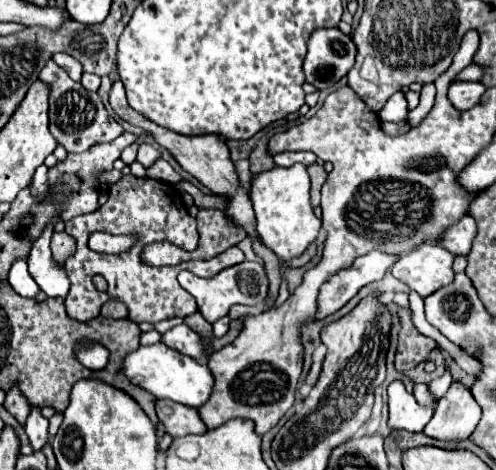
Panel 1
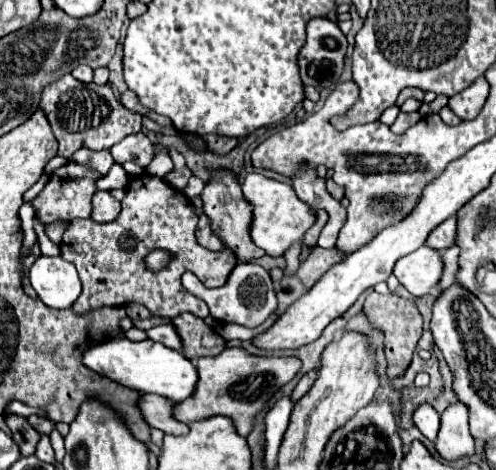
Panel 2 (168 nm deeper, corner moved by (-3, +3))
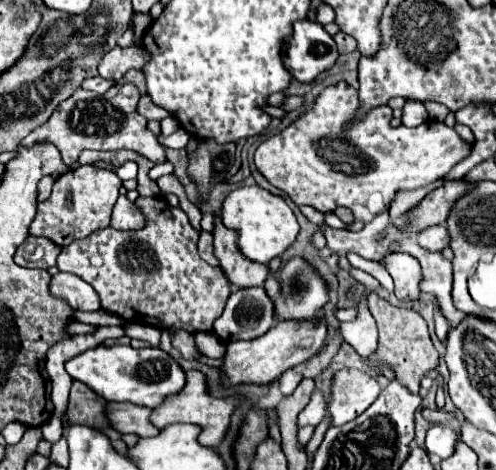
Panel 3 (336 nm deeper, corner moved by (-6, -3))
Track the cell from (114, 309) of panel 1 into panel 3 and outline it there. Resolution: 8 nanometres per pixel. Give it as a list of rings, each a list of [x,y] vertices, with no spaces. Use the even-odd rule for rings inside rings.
[[[168,331],[172,335],[172,347],[184,357],[184,359],[190,359],[194,361],[196,357],[200,357],[200,353],[196,351],[196,343],[194,343],[194,337],[186,331]]]

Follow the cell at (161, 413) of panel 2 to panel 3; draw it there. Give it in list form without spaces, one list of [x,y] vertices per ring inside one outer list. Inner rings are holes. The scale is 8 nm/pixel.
[[[106,403],[106,417],[112,429],[116,429],[118,433],[126,435],[126,433],[134,433],[138,437],[154,437],[158,435],[160,429],[154,429],[154,425],[150,423],[150,411],[148,407],[134,407],[132,403]]]

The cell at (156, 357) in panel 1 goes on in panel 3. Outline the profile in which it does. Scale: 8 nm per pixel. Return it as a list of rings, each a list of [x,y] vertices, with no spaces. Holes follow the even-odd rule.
[[[98,345],[88,349],[70,361],[64,363],[68,375],[84,385],[88,385],[94,393],[104,397],[106,401],[128,401],[142,407],[158,407],[162,399],[180,391],[186,383],[184,371],[180,365],[164,351],[156,347],[148,349],[134,349],[130,345]]]

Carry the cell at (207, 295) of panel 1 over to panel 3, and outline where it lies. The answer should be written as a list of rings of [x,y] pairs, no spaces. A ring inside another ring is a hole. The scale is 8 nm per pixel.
[[[262,287],[236,289],[224,313],[214,323],[214,333],[224,343],[256,339],[274,325],[274,305]]]

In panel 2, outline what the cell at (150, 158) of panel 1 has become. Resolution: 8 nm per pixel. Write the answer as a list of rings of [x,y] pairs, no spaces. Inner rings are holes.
[[[155,143],[155,155],[151,159],[151,163],[145,167],[145,171],[149,175],[157,175],[157,177],[163,177],[165,173],[169,173],[173,169],[173,161],[169,157],[169,149],[161,143]]]

